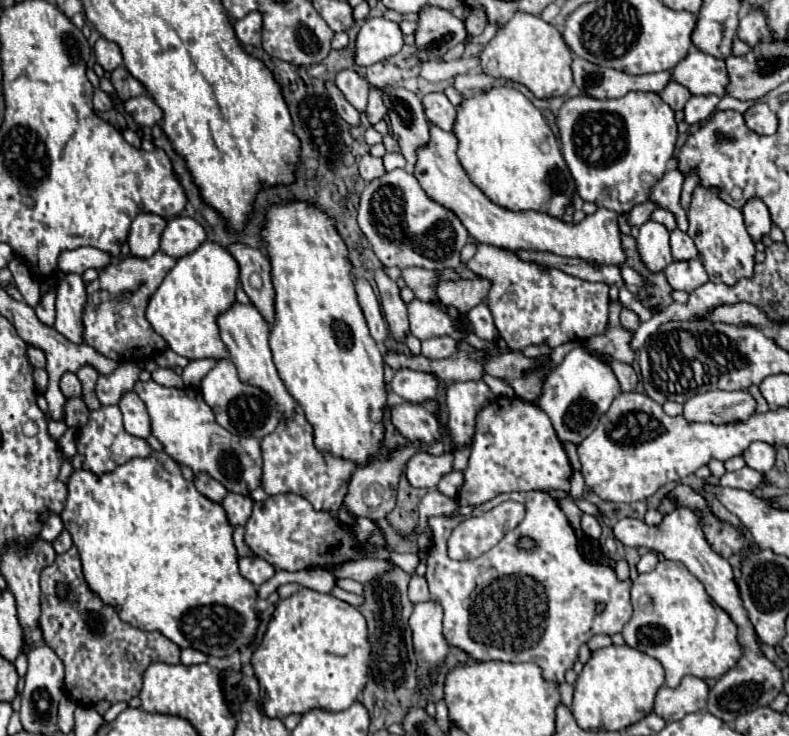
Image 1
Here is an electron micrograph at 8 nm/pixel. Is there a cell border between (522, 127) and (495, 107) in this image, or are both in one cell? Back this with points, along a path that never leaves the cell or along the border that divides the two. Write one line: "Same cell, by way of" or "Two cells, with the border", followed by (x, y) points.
Same cell, by way of (507, 120)

